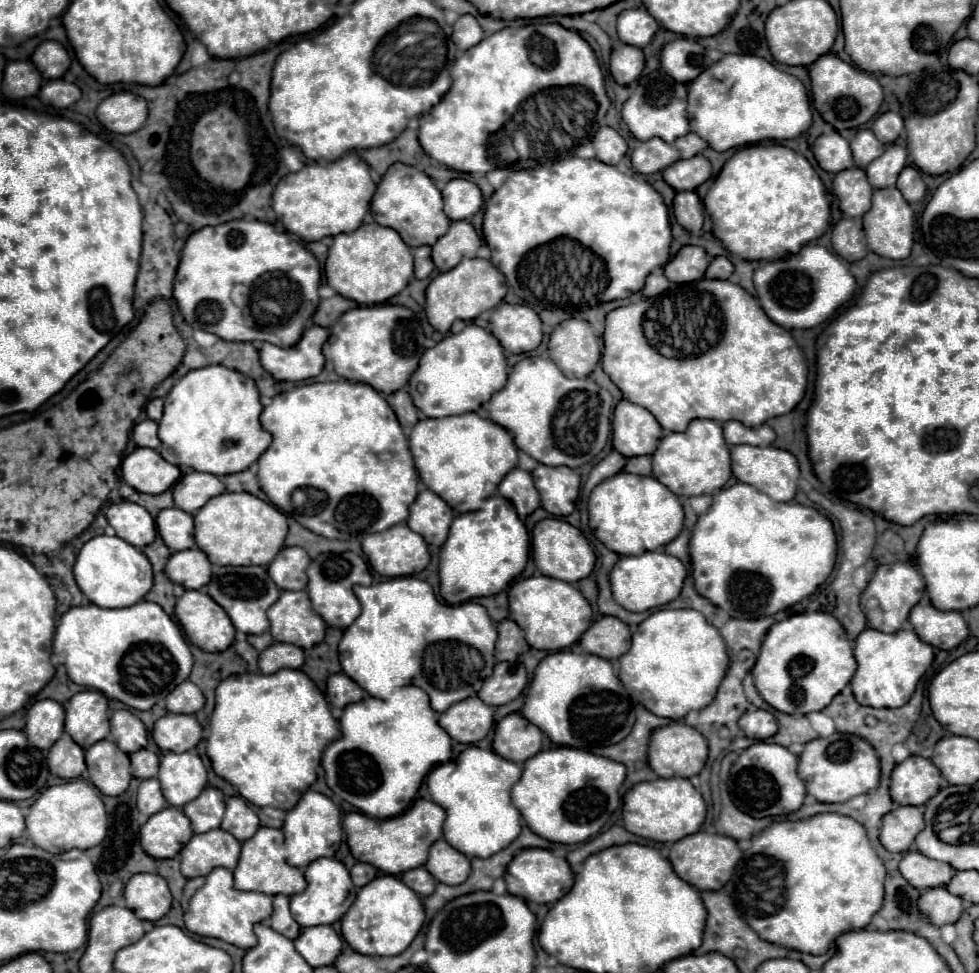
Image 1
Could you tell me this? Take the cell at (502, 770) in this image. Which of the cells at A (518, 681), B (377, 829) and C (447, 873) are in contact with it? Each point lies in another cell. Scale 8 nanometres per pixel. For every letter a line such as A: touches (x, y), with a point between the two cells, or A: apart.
A: apart
B: touches (444, 812)
C: touches (456, 848)

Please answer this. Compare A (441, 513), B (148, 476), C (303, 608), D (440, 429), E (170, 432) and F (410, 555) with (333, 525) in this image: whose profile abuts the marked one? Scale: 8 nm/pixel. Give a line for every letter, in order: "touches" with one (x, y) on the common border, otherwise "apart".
A: touches (410, 505)
B: apart
C: apart
D: touches (413, 459)
E: touches (267, 431)
F: touches (385, 529)

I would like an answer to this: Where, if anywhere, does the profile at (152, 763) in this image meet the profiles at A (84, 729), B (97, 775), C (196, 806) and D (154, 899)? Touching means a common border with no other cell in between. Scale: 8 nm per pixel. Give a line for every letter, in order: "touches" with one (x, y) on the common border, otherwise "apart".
A: apart
B: touches (130, 767)
C: apart
D: apart

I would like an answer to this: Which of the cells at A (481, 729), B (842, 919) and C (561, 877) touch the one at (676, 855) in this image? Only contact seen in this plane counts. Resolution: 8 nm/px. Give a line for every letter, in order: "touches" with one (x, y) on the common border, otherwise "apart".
A: apart
B: touches (736, 866)
C: apart

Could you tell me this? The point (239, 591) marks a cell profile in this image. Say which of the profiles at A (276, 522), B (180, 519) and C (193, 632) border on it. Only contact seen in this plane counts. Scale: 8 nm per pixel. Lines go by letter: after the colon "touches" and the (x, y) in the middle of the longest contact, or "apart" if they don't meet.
A: touches (240, 565)
B: apart
C: touches (221, 607)

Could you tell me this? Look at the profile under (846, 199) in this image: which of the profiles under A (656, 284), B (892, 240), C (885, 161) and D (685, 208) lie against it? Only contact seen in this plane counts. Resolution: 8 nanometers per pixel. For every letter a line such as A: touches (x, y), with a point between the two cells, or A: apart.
A: apart
B: touches (871, 204)
C: touches (868, 179)
D: apart

